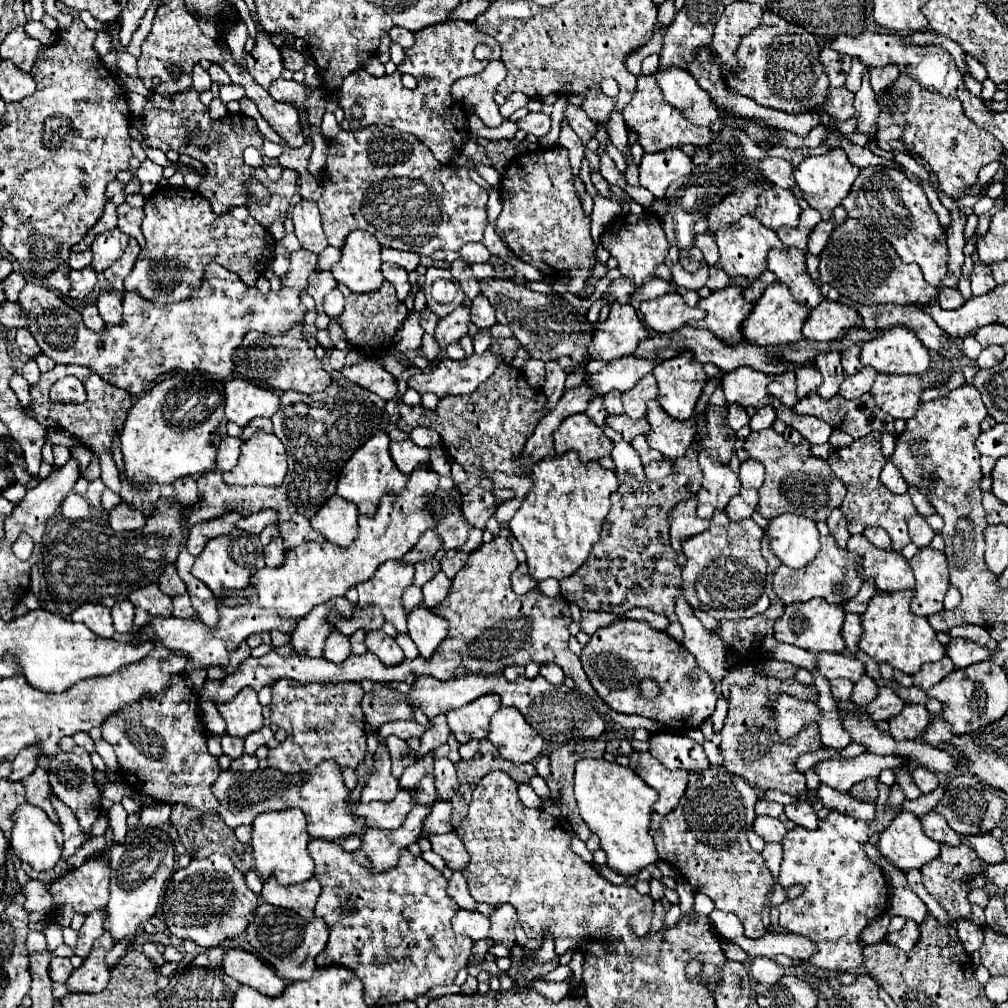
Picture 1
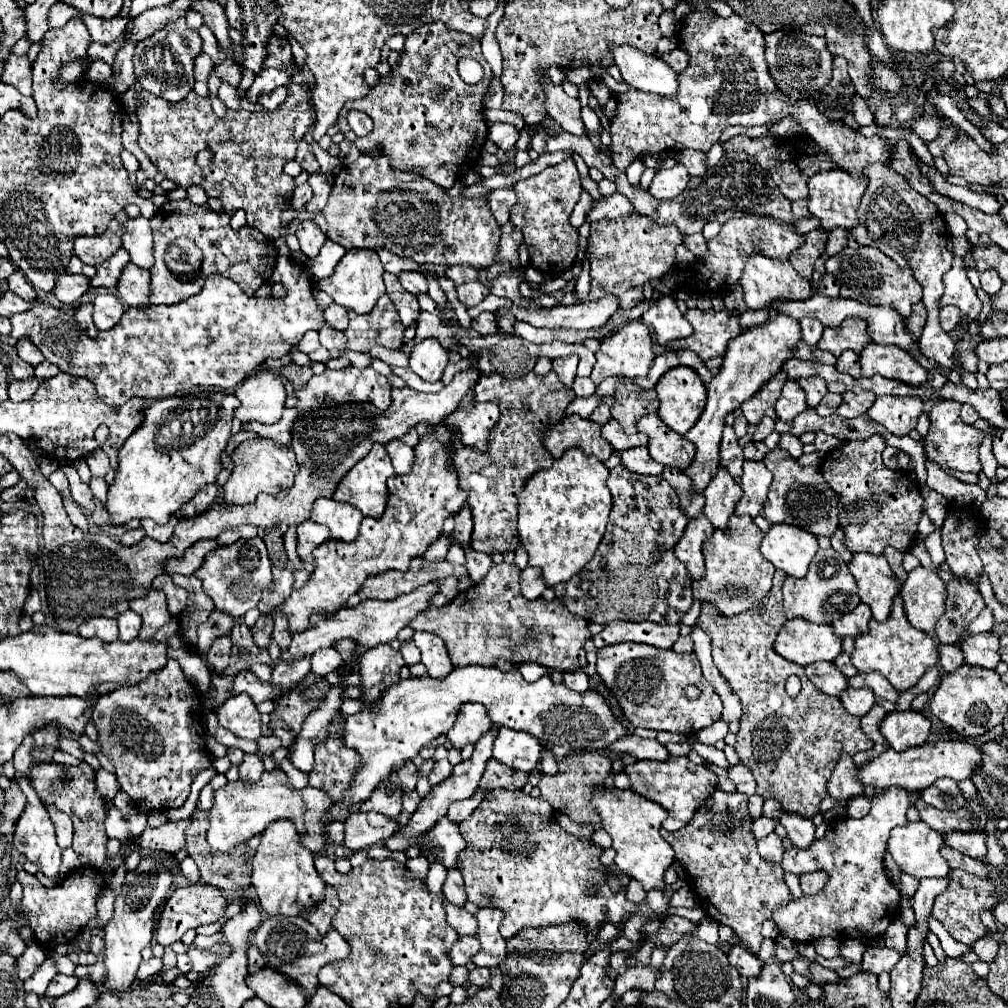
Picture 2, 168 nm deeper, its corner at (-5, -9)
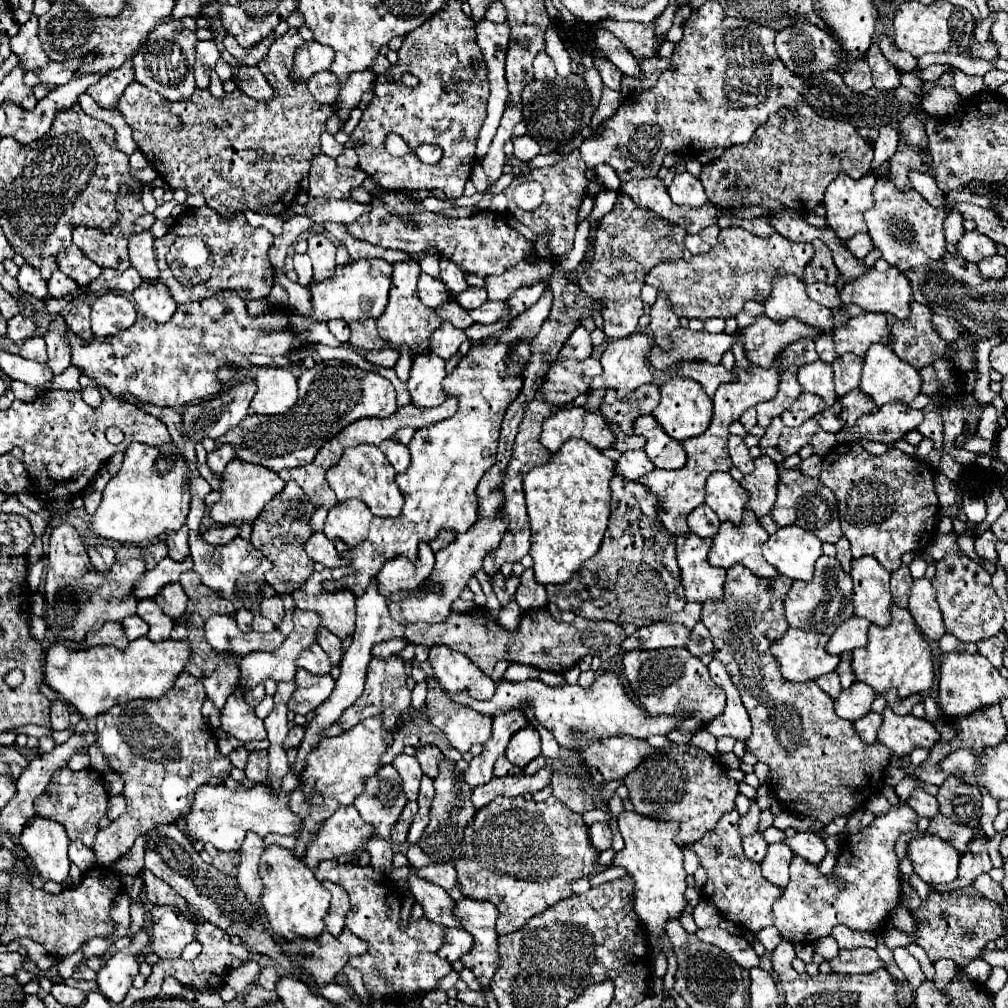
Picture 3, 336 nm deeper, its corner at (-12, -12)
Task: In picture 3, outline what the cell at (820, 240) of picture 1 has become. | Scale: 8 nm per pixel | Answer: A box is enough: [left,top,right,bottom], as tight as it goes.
[846,234,874,258]

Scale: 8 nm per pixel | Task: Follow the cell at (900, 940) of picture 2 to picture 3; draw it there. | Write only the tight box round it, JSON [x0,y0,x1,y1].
[894,948,924,990]

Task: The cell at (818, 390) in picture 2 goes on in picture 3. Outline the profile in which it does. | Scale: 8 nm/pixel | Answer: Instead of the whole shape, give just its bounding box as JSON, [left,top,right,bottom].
[798,360,838,406]

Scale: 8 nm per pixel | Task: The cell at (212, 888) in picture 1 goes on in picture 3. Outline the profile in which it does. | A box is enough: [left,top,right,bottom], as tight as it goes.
[150,906,194,960]

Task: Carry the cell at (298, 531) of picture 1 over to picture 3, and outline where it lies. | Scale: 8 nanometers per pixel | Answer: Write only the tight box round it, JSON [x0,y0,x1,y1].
[304,532,346,568]

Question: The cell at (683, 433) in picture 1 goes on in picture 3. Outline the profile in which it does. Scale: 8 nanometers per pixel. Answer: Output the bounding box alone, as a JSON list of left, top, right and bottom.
[632,416,686,470]

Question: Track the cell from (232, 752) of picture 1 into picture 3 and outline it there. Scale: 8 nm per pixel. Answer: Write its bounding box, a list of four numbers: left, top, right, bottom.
[228,746,248,770]

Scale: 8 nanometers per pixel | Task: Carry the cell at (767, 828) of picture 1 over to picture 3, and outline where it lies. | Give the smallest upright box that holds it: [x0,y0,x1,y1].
[762,842,794,888]

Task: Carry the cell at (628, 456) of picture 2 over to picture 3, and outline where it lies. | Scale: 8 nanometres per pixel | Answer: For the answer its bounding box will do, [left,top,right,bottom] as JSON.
[616,450,654,480]

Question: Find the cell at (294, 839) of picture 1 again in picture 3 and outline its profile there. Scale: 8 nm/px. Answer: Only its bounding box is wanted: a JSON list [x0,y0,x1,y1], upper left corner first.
[260,846,330,942]

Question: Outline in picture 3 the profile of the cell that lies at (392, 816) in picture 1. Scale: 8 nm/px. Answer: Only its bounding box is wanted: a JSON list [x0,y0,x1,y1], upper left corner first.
[302,806,374,870]

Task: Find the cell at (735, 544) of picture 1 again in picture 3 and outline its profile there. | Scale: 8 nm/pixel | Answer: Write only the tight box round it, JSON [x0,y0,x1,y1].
[708,510,778,578]

